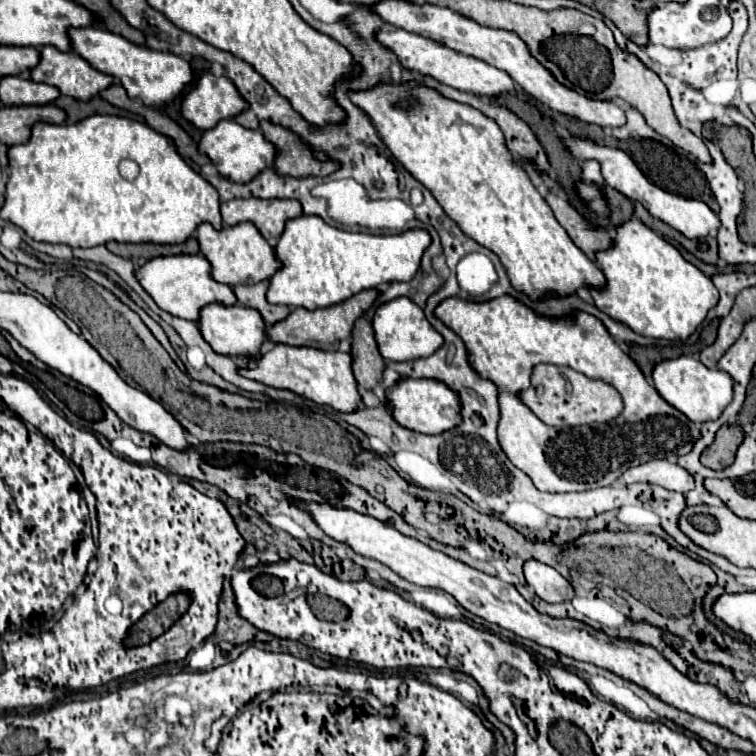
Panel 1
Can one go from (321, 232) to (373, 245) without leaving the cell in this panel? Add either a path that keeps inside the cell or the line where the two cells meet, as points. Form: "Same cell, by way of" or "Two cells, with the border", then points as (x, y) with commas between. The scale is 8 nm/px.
Same cell, by way of (338, 247)

